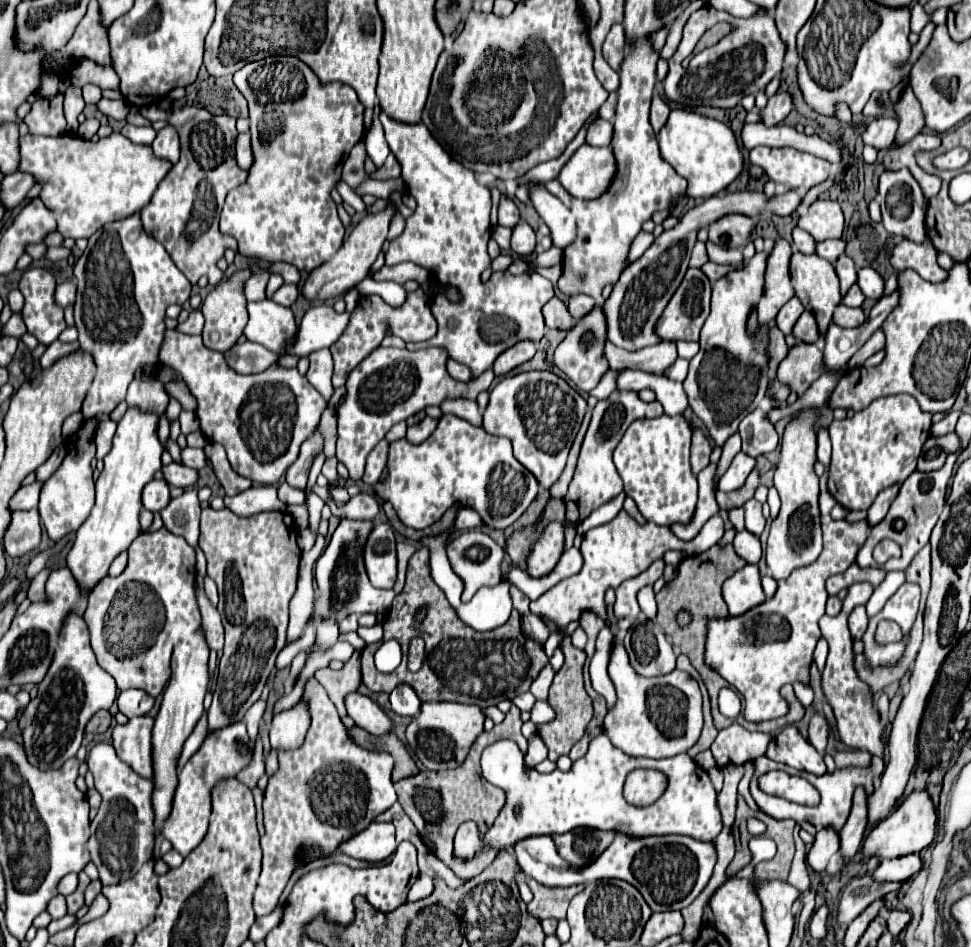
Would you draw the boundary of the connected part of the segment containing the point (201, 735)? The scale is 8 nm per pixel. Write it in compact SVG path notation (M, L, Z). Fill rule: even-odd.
M206 715L198 721L198 725L194 727L194 731L192 731L192 735L186 739L186 743L184 743L184 751L182 751L182 757L180 757L180 763L178 763L178 767L182 767L196 751L198 751L198 747L204 743L204 739L206 739L206 733L208 733L208 719L206 719Z

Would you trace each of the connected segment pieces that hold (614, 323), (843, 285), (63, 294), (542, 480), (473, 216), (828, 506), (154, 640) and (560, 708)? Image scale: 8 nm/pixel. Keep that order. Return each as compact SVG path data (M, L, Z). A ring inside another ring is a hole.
M790 189L782 195L774 195L772 199L768 199L764 193L758 193L758 191L736 191L736 193L704 199L692 209L688 209L682 215L682 219L676 223L676 227L656 237L654 243L646 249L646 253L622 271L618 283L612 289L612 295L604 303L606 321L610 323L610 341L616 347L622 347L628 351L636 351L660 341L654 335L654 323L658 321L660 313L670 301L670 295L678 289L688 269L690 253L692 253L692 247L696 245L696 235L702 227L708 227L710 223L730 213L742 213L752 219L764 217L764 215L792 215L800 203L802 203L802 195L796 189Z
M840 255L838 263L834 263L834 269L840 277L840 289L842 289L842 295L848 293L848 289L856 283L858 279L858 273L856 273L856 265L854 261L848 257L848 255Z
M66 280L64 283L60 283L60 285L56 287L56 295L54 295L54 299L56 299L56 305L58 305L58 307L62 307L62 309L66 309L66 307L74 305L76 292L77 287L74 281Z
M528 371L514 377L504 377L490 393L490 403L484 411L484 429L490 435L508 437L514 445L514 457L538 479L542 489L550 489L556 479L562 475L566 467L566 459L570 453L570 447L574 443L574 437L580 429L580 423L587 411L587 401L578 395L562 377L550 373L550 371Z
M384 111L380 113L380 123L386 133L386 141L390 145L390 151L396 155L398 163L402 165L402 179L408 187L408 193L416 199L418 207L414 215L406 219L406 227L402 235L394 241L390 241L390 247L386 251L386 265L396 265L402 261L414 261L416 265L426 267L434 279L442 283L452 283L460 289L464 295L462 303L450 303L444 295L438 295L432 299L432 315L438 321L438 333L422 343L406 343L406 349L416 351L424 347L446 347L448 355L456 359L458 363L466 363L470 369L474 369L474 377L478 377L482 371L490 369L492 363L500 353L514 347L514 343L520 341L534 341L538 343L544 337L544 317L542 307L552 299L554 289L552 283L538 275L536 271L528 271L524 275L512 275L508 270L493 272L490 281L482 283L480 273L490 265L488 255L488 241L492 235L490 225L490 189L480 185L476 181L474 171L462 167L460 163L454 163L450 155L440 147L440 143L430 135L430 131L424 127L424 123L402 123L392 117L388 117Z
M823 476L820 477L820 511L822 511L822 523L828 523L828 521L832 521L832 517L830 517L830 511L832 511L832 507L836 505L836 499L830 495L830 491L828 491L827 487L828 477L824 479Z
M144 531L134 539L128 549L128 565L122 575L110 579L104 577L90 593L84 621L90 631L90 643L98 657L98 665L116 679L120 691L138 687L148 695L158 697L170 679L170 657L174 645L180 641L184 629L196 631L202 625L202 615L196 601L196 551L186 539L166 531Z
M566 637L562 643L560 643L562 651L564 651L564 665L562 669L556 673L556 681L550 689L550 697L548 697L548 703L552 705L552 709L556 711L556 719L552 723L546 723L546 725L538 725L538 735L542 737L542 741L546 743L548 747L548 759L550 761L556 761L558 757L562 755L568 755L570 749L584 737L586 733L586 727L588 723L592 721L594 717L594 711L592 711L592 699L588 697L586 689L584 689L584 675L582 675L582 669L584 669L584 661L586 661L586 653L572 647L570 643L570 637Z

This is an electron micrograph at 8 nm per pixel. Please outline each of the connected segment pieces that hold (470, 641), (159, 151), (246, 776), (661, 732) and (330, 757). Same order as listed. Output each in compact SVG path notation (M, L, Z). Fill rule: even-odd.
M420 547L410 563L408 563L408 575L406 575L406 585L404 585L404 591L400 595L396 595L382 627L384 627L384 639L398 639L400 645L402 645L402 653L404 653L404 659L400 663L400 667L388 675L380 673L376 667L374 667L374 653L376 649L380 647L380 643L376 645L366 645L366 649L362 649L362 683L370 689L370 691L384 691L384 693L390 693L398 683L408 683L414 687L414 691L418 693L420 701L456 701L456 703L470 703L470 705L478 705L480 709L488 707L488 705L496 705L498 701L502 699L514 699L522 693L526 693L532 685L532 681L538 677L538 673L544 669L544 665L548 663L548 657L544 653L544 647L542 643L536 643L532 639L526 639L522 635L520 615L516 609L512 610L510 619L498 627L498 629L492 629L492 631L486 631L486 633L480 633L480 631L474 631L472 627L466 627L464 623L458 623L456 615L454 615L454 609L448 605L448 599L444 595L442 589L438 589L438 585L434 583L432 575L430 575L430 553L426 547ZM422 605L428 605L428 617L424 623L414 623L414 613L418 607ZM414 637L422 637L424 643L426 643L426 661L422 665L420 671L412 673L408 671L406 663L408 663L408 645Z
M166 125L164 129L160 129L152 143L152 149L154 149L154 155L158 155L160 159L168 159L170 163L176 163L180 157L178 131L172 125Z
M258 743L256 745L256 751L254 751L254 765L250 765L240 777L238 781L248 785L250 789L254 789L258 785L258 779L264 775L264 761L262 761L262 745Z
M616 639L614 655L608 665L610 679L616 687L618 701L604 717L604 733L626 755L664 759L678 753L686 753L702 733L702 693L694 677L684 671L672 671L670 675L642 679L628 663L626 649Z
M316 679L306 683L304 699L310 701L312 715L306 741L294 753L278 753L280 769L270 777L264 793L266 833L260 839L264 857L258 889L254 893L254 911L258 917L274 911L288 879L304 863L302 851L316 851L322 859L334 855L344 841L364 831L398 799L390 779L394 759L386 753L368 751L348 737L348 729L334 703Z

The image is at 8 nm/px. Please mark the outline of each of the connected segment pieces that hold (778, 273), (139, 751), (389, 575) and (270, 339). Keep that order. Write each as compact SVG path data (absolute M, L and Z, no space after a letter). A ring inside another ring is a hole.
M784 239L776 241L770 263L766 267L766 283L764 283L764 295L758 303L758 321L770 323L782 305L786 305L794 297L794 287L790 283L790 257L792 257L792 245Z
M150 715L134 717L126 725L116 725L112 739L118 757L128 763L138 775L152 779L152 727L154 719Z
M378 523L378 527L374 527L366 543L364 559L372 585L378 589L392 589L396 583L398 559L394 531L388 523Z
M270 299L248 303L248 315L250 319L244 329L246 339L264 345L270 351L282 351L284 341L296 331L292 311Z

